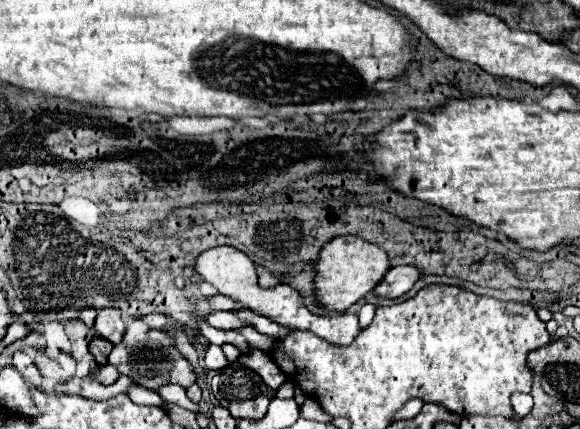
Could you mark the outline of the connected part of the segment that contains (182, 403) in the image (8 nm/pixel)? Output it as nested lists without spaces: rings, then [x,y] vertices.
[[[169,384],[162,387],[161,393],[159,394],[167,402],[178,404],[178,406],[186,408],[194,413],[198,413],[199,411],[198,403],[190,400],[186,395],[185,389],[178,384]]]

